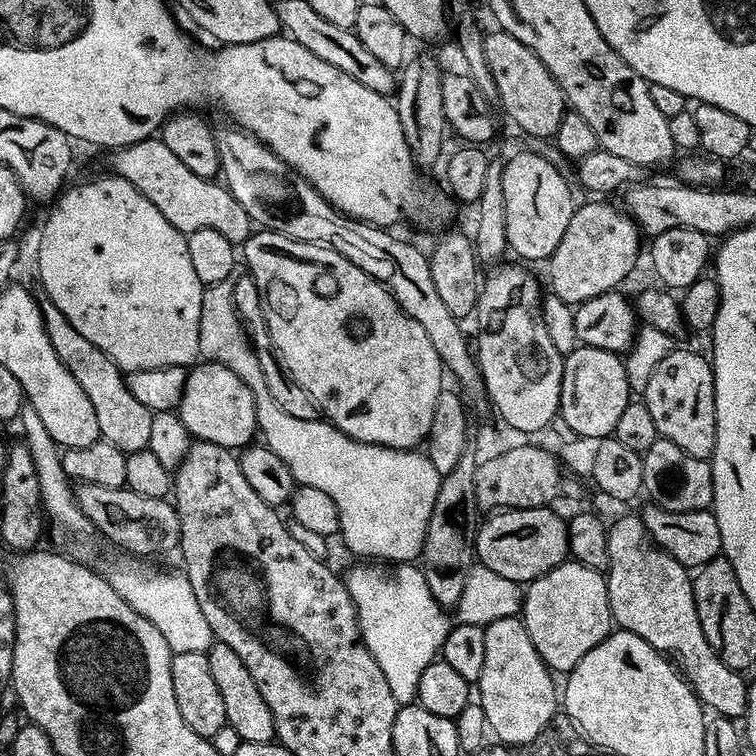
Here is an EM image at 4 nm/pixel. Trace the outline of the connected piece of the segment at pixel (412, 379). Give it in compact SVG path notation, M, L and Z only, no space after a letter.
M256 230L244 241L242 245L242 260L247 265L250 280L256 283L260 291L260 304L264 307L263 327L270 334L272 344L284 364L285 373L316 404L319 415L327 420L329 424L342 430L350 438L367 444L377 444L387 448L411 448L423 445L428 439L430 422L434 422L434 406L438 402L442 389L445 387L446 373L444 365L440 362L440 352L434 350L430 337L426 330L410 316L406 314L395 300L393 293L383 283L376 281L370 274L363 273L358 266L348 261L340 253L332 248L324 247L322 244L307 244L304 241L296 241L294 238L286 237L280 232L273 230Z

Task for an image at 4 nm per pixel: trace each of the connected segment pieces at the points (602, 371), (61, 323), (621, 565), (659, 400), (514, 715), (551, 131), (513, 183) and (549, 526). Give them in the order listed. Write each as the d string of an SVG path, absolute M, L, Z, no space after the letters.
M581 346L564 357L562 374L562 394L560 395L559 416L566 418L566 423L577 437L584 436L591 442L599 442L611 437L618 426L622 410L630 402L628 375L624 360L617 353L601 348Z
M46 298L41 299L40 313L46 326L46 335L50 338L50 346L54 346L54 354L62 358L70 374L74 374L78 386L86 390L86 398L90 398L90 402L94 405L94 415L98 417L101 437L106 442L118 446L118 450L122 450L125 454L148 447L153 412L142 406L142 402L138 402L134 394L130 394L128 381L121 368L109 356L102 354L102 350L94 346L94 342L82 338L82 334L78 334L78 330L74 330L74 326L66 322L66 314L62 314L62 310L54 306L54 302Z
M639 515L624 516L614 521L606 535L606 583L609 613L615 627L630 634L638 634L638 638L645 640L651 648L675 661L705 709L713 708L711 711L717 716L743 717L749 681L743 680L745 677L741 673L726 666L710 642L706 642L706 634L702 634L702 622L698 622L698 610L694 606L689 569L653 543Z
M673 347L672 352L666 354L662 362L658 362L654 374L650 374L650 382L646 382L646 390L642 394L642 402L654 417L654 426L663 439L674 442L674 446L682 446L682 450L686 450L686 454L694 458L711 461L716 441L717 415L714 406L714 374L707 355L699 356L688 348Z
M521 617L500 618L497 622L485 625L486 663L482 666L482 678L478 681L478 703L486 714L491 735L497 736L504 744L523 746L529 744L552 722L558 712L558 684L555 684L553 673L544 659L534 650L529 631Z
M503 30L495 31L489 31L484 42L486 62L497 86L499 106L504 107L505 114L526 135L555 137L566 111L564 91L558 86L558 82L554 82L550 70L542 66L538 57L529 48L522 46L518 38Z
M520 152L507 158L504 164L502 194L505 195L508 248L516 251L521 261L547 261L558 242L562 242L562 234L566 234L574 211L572 192L563 174L546 157L536 152Z
M551 507L506 508L491 513L488 521L477 527L474 556L494 574L510 578L521 586L536 580L542 574L561 567L570 556L570 537L565 517L551 512Z

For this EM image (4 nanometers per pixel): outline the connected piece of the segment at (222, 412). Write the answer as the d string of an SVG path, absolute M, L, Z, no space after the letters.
M215 362L197 363L189 371L178 413L192 438L214 442L223 448L243 449L253 443L258 432L254 394L250 394L238 374Z

